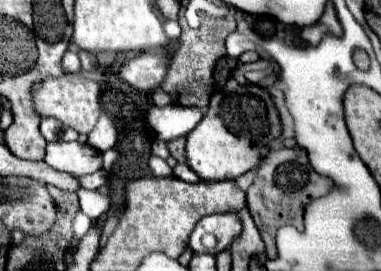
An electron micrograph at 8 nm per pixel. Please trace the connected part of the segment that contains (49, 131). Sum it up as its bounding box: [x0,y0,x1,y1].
[41,117,77,143]

